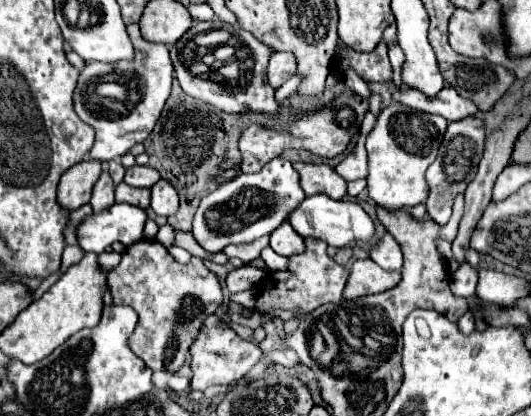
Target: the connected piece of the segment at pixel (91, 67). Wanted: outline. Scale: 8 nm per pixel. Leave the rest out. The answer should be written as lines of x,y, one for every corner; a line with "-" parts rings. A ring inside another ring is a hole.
129,24
127,26
127,34
133,42
135,48
135,58
133,60
119,60
115,63
102,63
97,61
88,61
84,69
80,72
77,86
73,96
73,108
77,112
77,116
87,122
89,126
93,126
95,130
95,142
89,150
89,160
101,160
101,162
109,162
109,160
117,160
119,156
127,154
137,142
143,142
155,122
159,120
159,114
169,98
171,92
171,80
173,80
173,66
171,66
171,58
169,58
169,50
163,44
153,44
143,40
143,36
139,36
139,24
-
109,72
125,72
125,74
133,74
139,82
139,92
141,92
141,100
125,114
117,116
117,118
107,118
107,116
99,116
95,112
89,112
85,106
85,98
83,93
88,87
88,83
92,78
101,77

